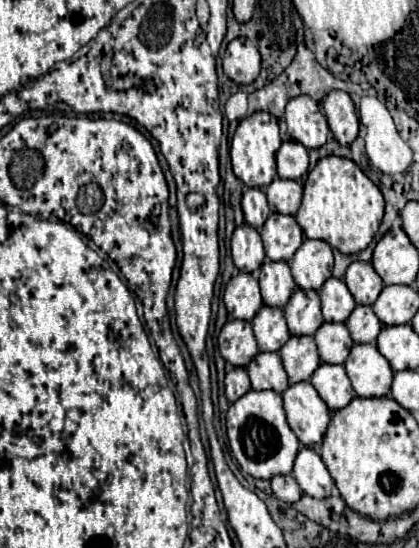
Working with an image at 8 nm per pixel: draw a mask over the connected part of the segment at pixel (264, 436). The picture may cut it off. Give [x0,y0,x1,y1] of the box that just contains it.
[227,389,301,479]

